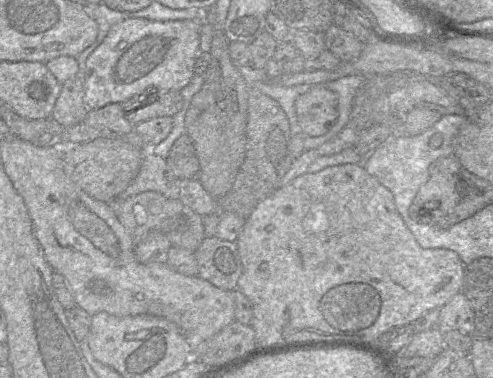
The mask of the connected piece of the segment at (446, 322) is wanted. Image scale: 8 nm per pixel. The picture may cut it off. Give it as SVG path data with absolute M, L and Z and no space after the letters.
M462 291L454 295L440 308L438 328L442 332L458 330L464 334L472 335L474 330L474 311Z

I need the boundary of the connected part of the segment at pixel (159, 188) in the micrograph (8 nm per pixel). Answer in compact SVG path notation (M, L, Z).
M147 151L137 175L118 198L127 199L142 192L153 191L169 199L178 199L178 181L164 158Z

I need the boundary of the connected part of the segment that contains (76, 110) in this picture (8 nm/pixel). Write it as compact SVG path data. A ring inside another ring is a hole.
M78 71L74 77L61 84L50 118L64 128L83 122L89 110L83 96L83 80L79 77Z

